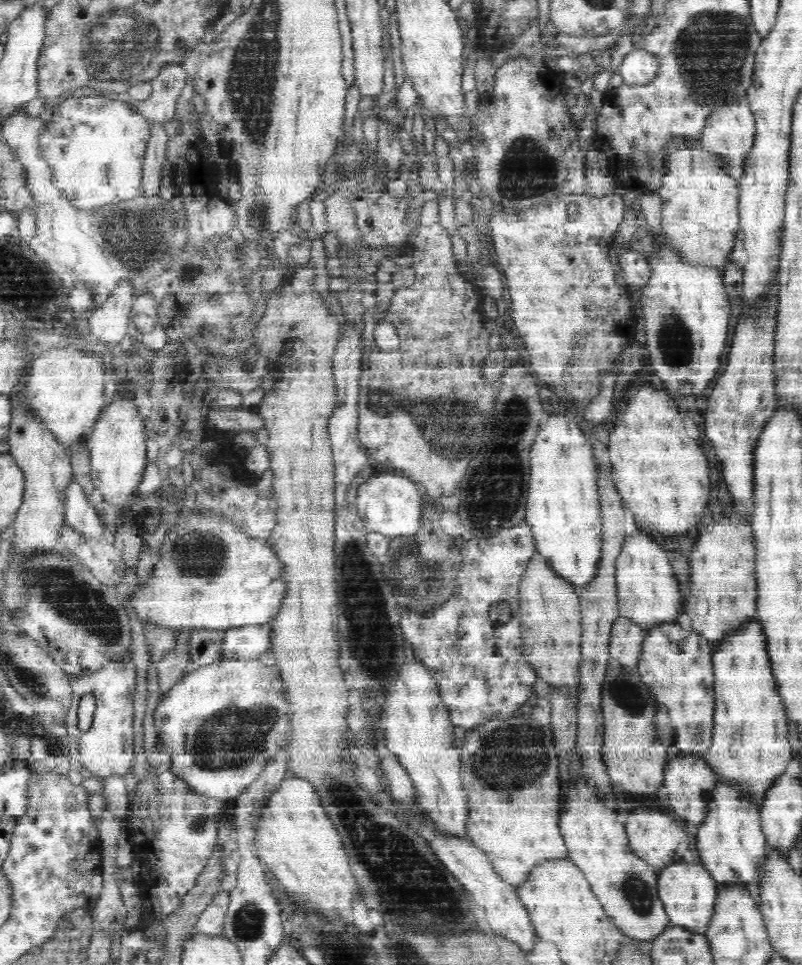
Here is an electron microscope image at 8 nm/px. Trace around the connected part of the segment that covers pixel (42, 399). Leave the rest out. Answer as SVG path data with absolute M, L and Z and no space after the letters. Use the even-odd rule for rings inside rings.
M88 344L86 352L68 346L56 348L46 346L41 350L38 358L32 362L29 372L29 381L25 390L27 400L40 418L48 425L58 440L65 445L70 444L76 438L85 438L85 435L95 426L96 419L100 416L102 408L105 406L106 395L110 391L108 374L106 374L105 360L90 349Z

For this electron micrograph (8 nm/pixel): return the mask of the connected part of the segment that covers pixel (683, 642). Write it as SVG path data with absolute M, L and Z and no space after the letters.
M678 622L660 625L646 635L636 670L639 671L641 679L648 685L648 690L657 702L655 726L658 728L659 740L665 747L678 748L680 754L698 755L702 758L712 744L715 723L714 654L703 636L694 629L684 630Z

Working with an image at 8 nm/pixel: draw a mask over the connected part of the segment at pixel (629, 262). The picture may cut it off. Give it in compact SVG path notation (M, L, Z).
M632 248L622 251L619 254L619 266L624 270L623 276L630 291L642 292L644 288L648 288L654 269L649 259L641 252Z

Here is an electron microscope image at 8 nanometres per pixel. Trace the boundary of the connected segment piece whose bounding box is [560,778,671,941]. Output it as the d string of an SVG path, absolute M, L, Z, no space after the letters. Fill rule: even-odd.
M582 778L571 785L567 799L568 807L561 812L560 828L569 859L584 873L606 915L617 923L626 940L652 941L659 937L671 922L658 894L658 870L631 851L616 810L595 800L595 794Z

